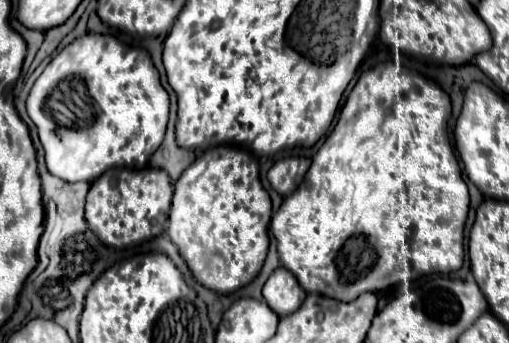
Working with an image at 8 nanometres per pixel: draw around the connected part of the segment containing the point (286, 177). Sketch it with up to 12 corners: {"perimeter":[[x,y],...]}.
{"perimeter":[[287,157],[269,169],[267,179],[281,197],[301,185],[311,161]]}

